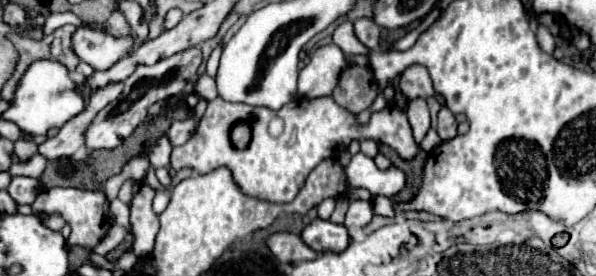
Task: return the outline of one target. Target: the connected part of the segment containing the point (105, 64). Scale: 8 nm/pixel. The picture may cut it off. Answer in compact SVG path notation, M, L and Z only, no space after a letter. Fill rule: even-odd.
M78 28L72 36L72 48L94 70L108 70L132 50L132 38L114 38L100 30Z

